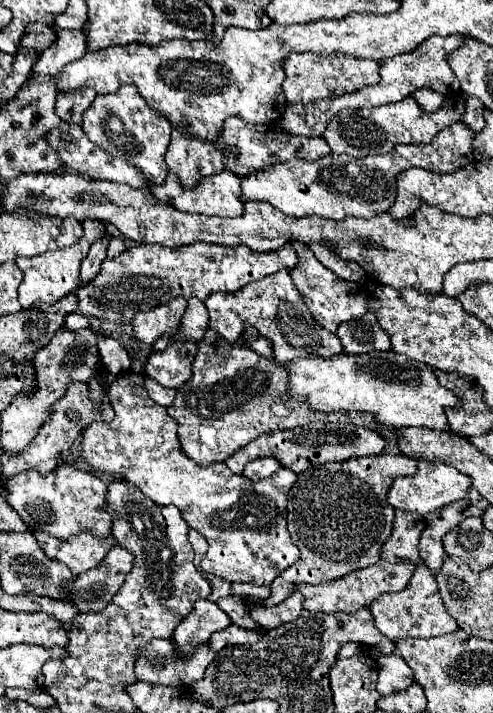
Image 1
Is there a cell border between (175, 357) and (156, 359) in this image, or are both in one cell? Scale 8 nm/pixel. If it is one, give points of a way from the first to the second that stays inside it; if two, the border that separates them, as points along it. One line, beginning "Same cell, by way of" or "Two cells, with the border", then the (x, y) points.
Same cell, by way of (165, 360)

